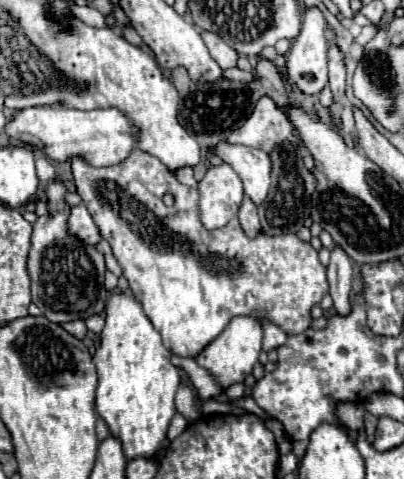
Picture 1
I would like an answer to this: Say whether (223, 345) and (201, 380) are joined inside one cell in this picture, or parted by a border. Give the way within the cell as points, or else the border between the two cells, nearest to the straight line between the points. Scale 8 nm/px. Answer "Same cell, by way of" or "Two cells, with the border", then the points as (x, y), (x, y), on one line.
Two cells, with the border (196, 359), (196, 362), (202, 368), (210, 372), (214, 380), (223, 388), (223, 391)

